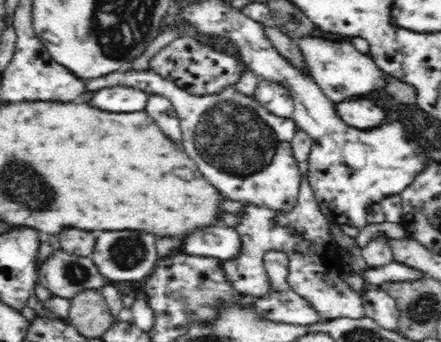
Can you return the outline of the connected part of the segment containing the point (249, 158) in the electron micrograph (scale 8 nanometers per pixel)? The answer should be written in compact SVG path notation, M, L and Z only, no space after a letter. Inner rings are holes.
M150 70L111 72L86 86L88 90L110 87L137 88L170 100L184 136L184 150L224 198L268 207L276 213L289 213L296 206L302 174L291 145L298 132L293 119L271 114L254 96L238 93L234 85L227 85L222 92L197 96ZM204 144L216 152L204 152Z

